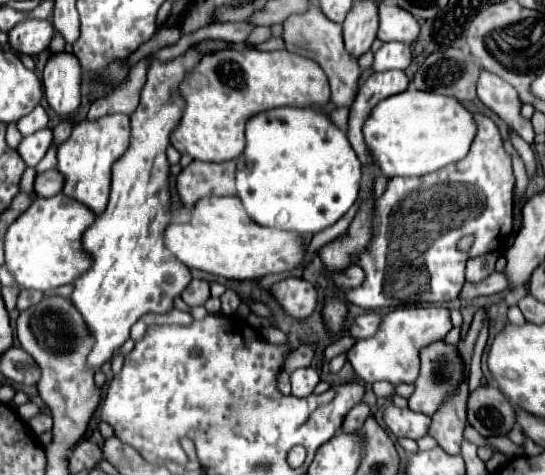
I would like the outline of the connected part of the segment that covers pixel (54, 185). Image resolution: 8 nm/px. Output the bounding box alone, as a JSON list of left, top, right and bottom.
[34,169,62,197]

